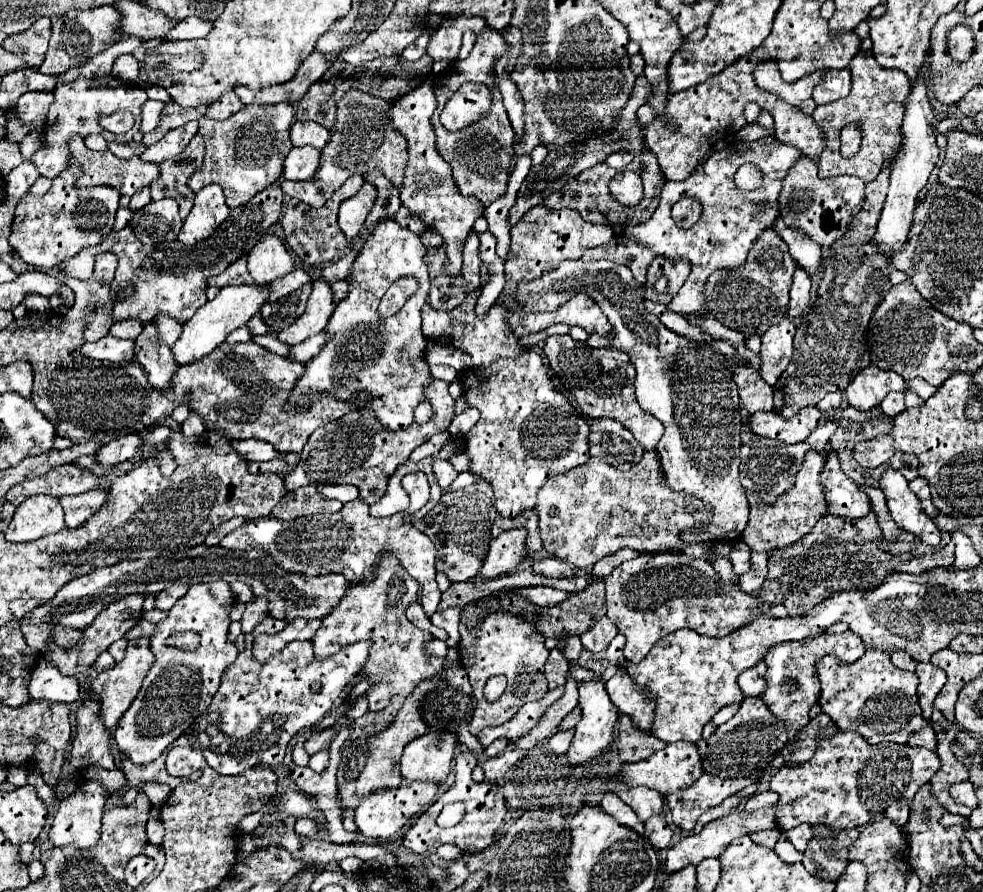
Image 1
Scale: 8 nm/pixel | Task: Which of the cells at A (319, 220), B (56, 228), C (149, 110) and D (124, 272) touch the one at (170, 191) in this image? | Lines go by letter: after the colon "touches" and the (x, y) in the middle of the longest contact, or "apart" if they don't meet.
A: apart
B: apart
C: apart
D: apart

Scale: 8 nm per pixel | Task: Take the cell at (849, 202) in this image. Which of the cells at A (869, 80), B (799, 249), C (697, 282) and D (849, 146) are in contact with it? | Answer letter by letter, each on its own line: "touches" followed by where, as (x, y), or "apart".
A: touches (837, 175)
B: touches (801, 231)
C: touches (782, 185)
D: apart

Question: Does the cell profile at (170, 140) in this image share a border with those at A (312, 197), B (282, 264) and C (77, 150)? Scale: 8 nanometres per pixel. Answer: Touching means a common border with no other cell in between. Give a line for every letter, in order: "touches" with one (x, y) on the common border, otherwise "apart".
A: apart
B: apart
C: touches (147, 161)

